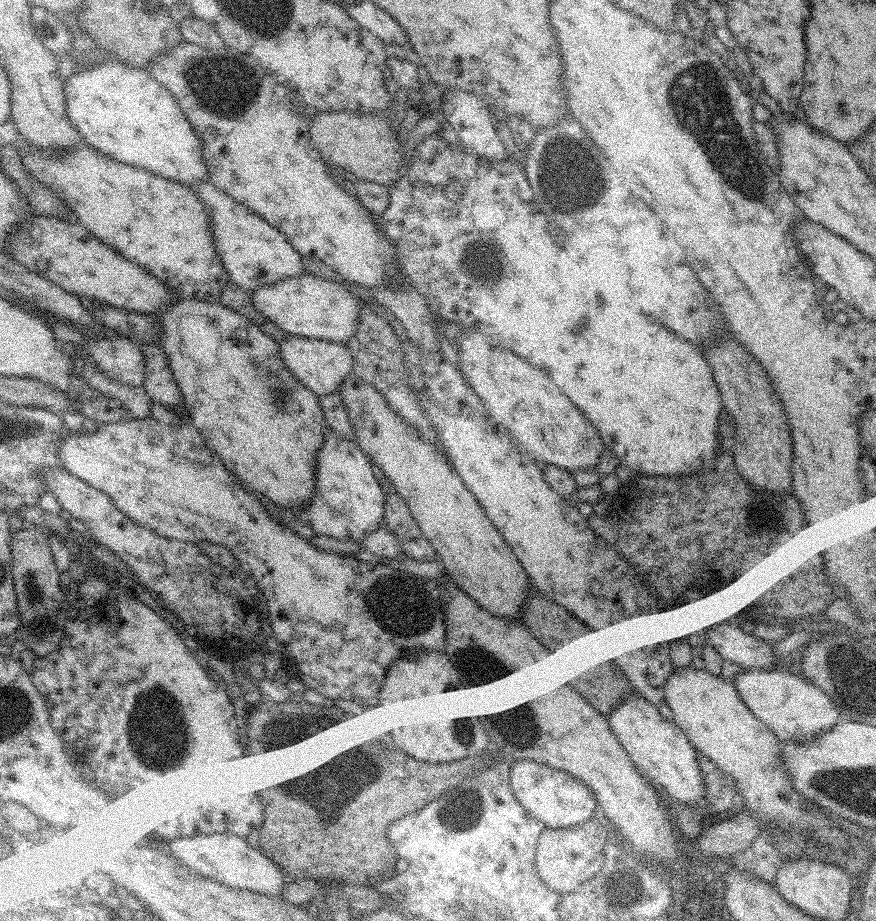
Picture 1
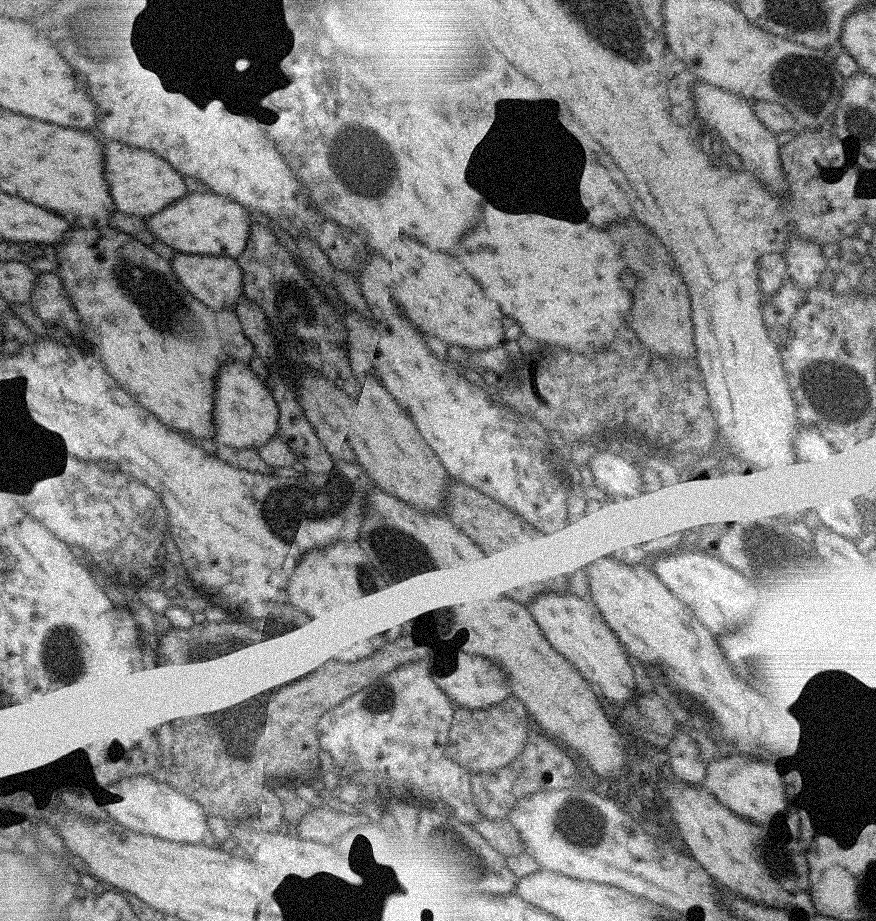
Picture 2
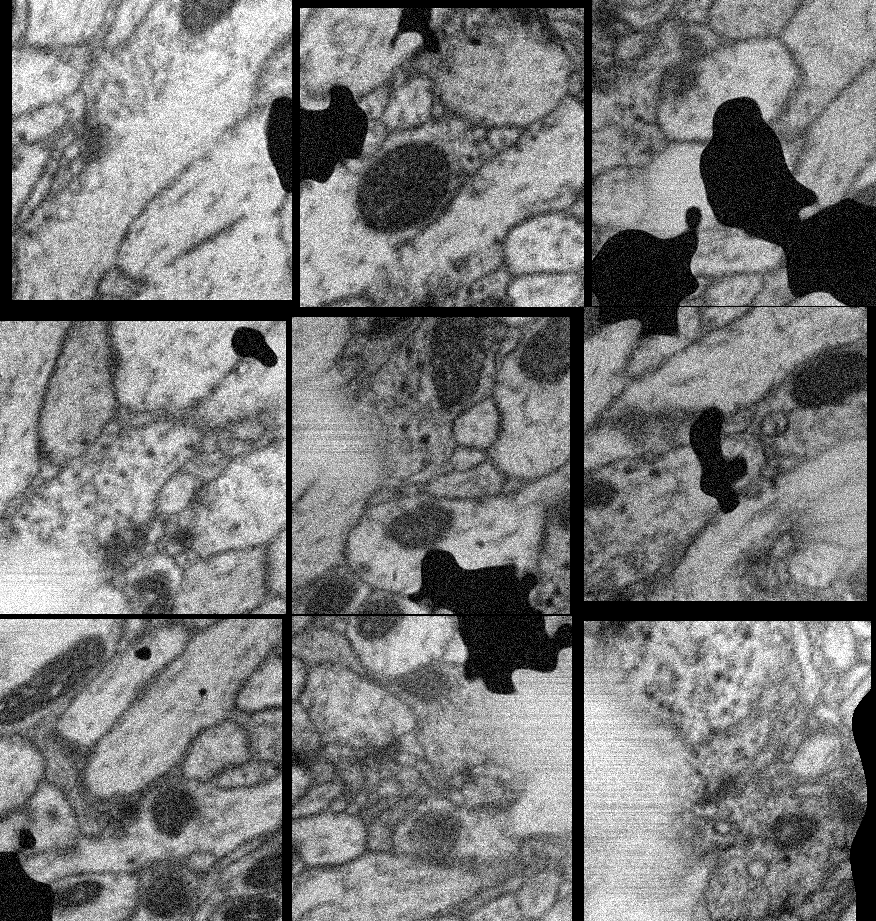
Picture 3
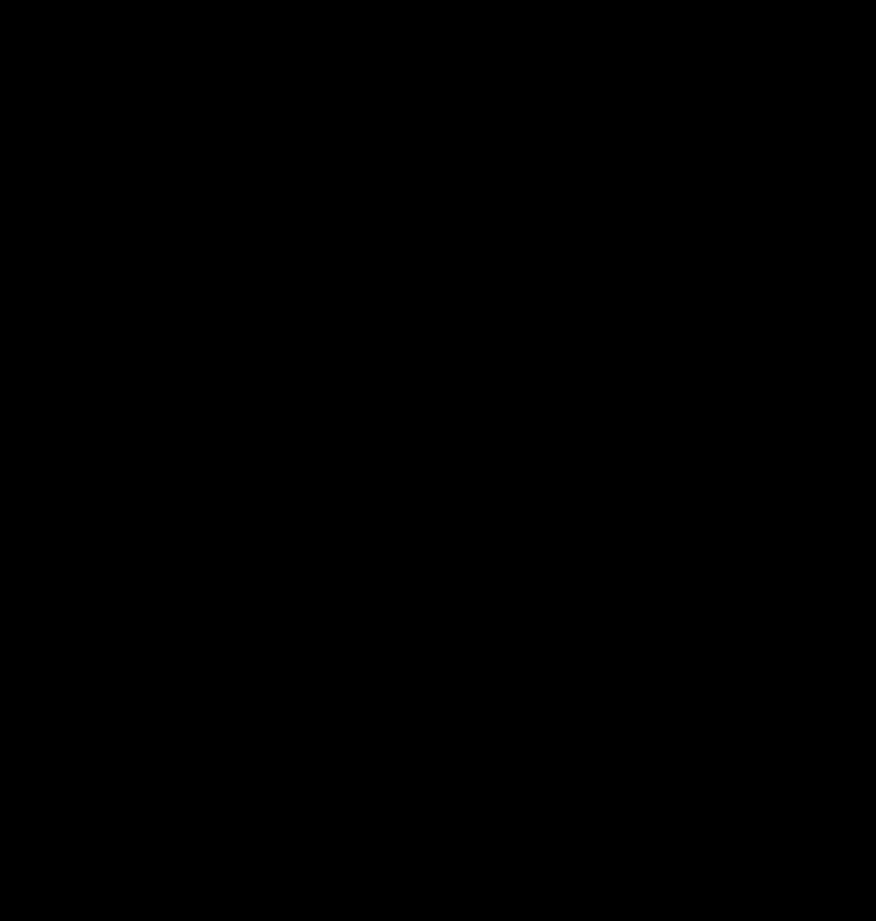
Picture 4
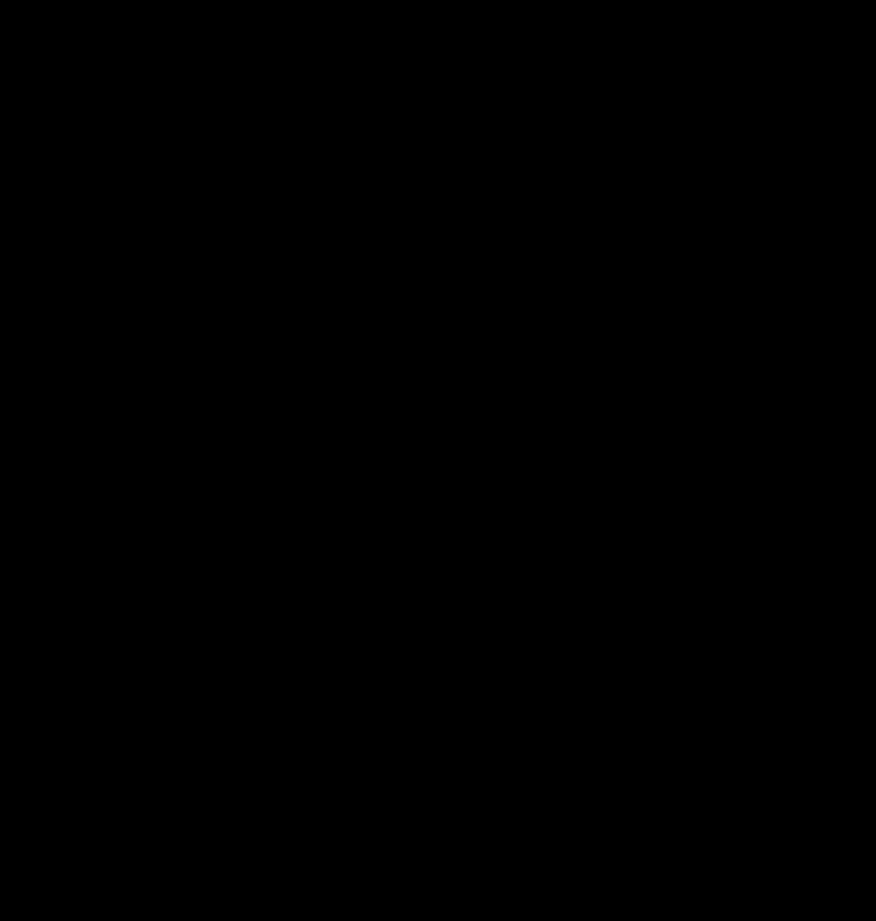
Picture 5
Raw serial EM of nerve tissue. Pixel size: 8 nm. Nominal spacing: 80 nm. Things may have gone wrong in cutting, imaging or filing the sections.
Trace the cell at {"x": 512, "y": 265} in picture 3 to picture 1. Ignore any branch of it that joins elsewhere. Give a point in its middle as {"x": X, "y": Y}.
{"x": 303, "y": 305}

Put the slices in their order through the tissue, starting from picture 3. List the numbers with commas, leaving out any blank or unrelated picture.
3, 2, 1

